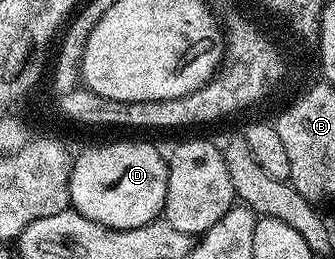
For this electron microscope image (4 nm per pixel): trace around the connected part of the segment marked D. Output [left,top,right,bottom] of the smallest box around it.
[69,141,169,229]

